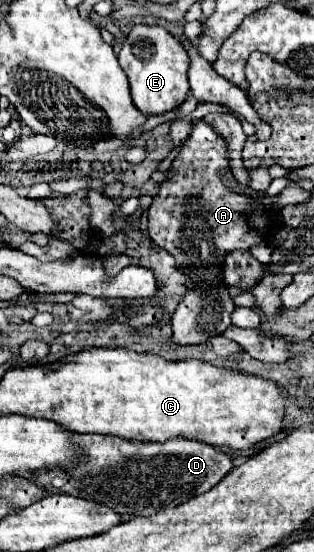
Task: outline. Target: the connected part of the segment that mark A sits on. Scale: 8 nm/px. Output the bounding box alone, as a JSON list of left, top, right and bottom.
[147,120,281,346]

